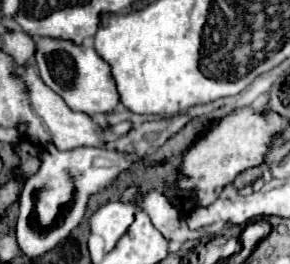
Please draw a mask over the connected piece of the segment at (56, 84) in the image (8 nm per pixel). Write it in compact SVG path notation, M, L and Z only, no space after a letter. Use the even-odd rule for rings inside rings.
M35 38L37 54L35 66L41 74L41 80L55 90L71 110L79 110L83 114L91 114L99 118L101 114L111 114L119 108L119 92L115 90L115 78L111 78L111 66L95 54L95 48L89 44L71 44L65 40L53 38Z

